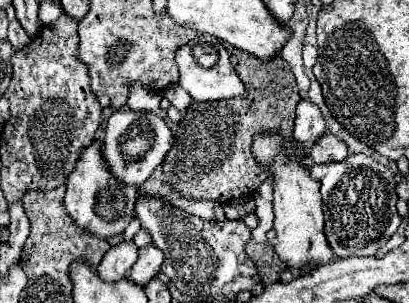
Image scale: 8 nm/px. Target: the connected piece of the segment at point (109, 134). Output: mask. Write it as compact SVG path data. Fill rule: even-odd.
M117 109L107 119L107 129L103 139L103 157L109 163L109 169L125 185L137 185L137 187L143 185L147 177L153 173L153 169L163 163L171 145L173 145L171 129L167 127L165 119L157 113Z

